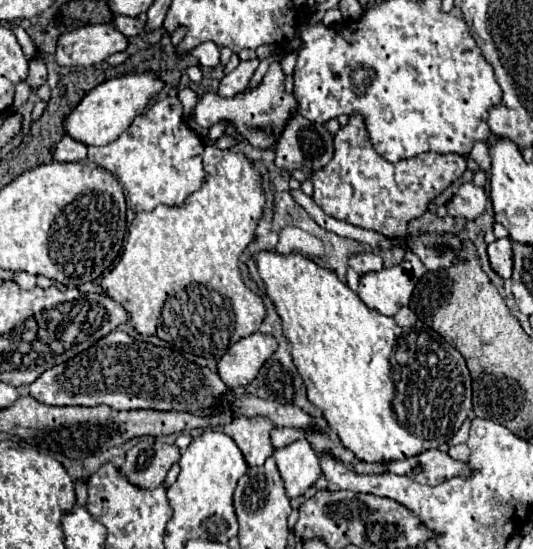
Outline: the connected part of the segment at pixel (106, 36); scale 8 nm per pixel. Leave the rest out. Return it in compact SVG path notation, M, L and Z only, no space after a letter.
M86 24L58 36L54 60L58 66L92 66L126 50L128 38L110 24Z

